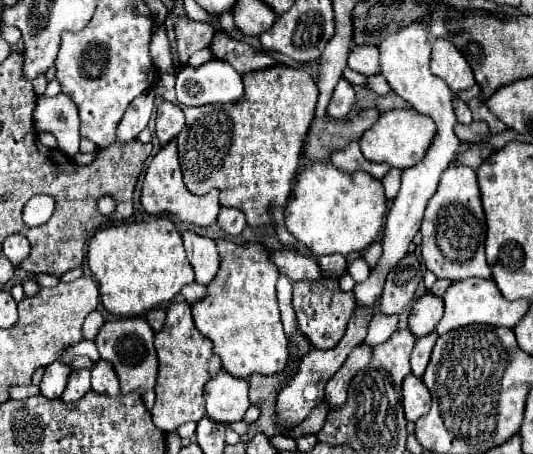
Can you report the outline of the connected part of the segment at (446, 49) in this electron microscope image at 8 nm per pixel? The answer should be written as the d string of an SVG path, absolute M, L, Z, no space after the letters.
M437 38L431 52L431 72L443 78L453 92L469 90L475 84L473 70L463 58L463 54L449 40Z

